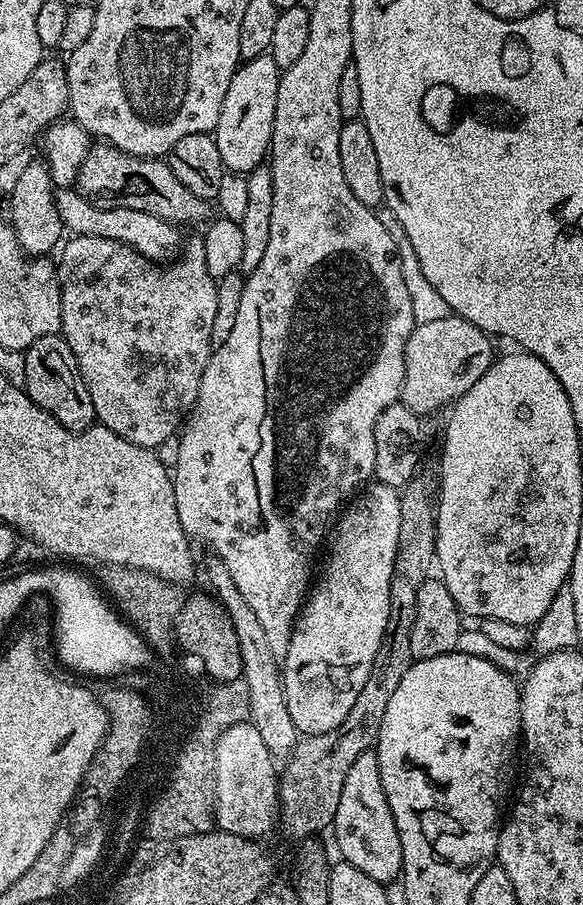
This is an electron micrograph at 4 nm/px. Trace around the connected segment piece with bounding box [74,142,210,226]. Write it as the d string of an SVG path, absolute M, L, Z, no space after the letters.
M96 142L89 147L74 187L100 208L146 210L158 218L171 220L177 226L203 225L209 219L209 201L198 198L198 194L190 194L190 190L174 178L174 170L170 170L167 159L126 154L107 142Z

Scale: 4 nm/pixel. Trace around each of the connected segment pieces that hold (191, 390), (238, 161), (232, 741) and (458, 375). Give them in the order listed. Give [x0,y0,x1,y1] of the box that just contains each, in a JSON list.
[[58,235,218,450],[215,54,282,174],[210,722,280,838],[400,314,494,418]]

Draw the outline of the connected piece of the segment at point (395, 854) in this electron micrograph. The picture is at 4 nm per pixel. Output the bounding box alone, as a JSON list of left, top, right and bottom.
[331,751,404,886]

